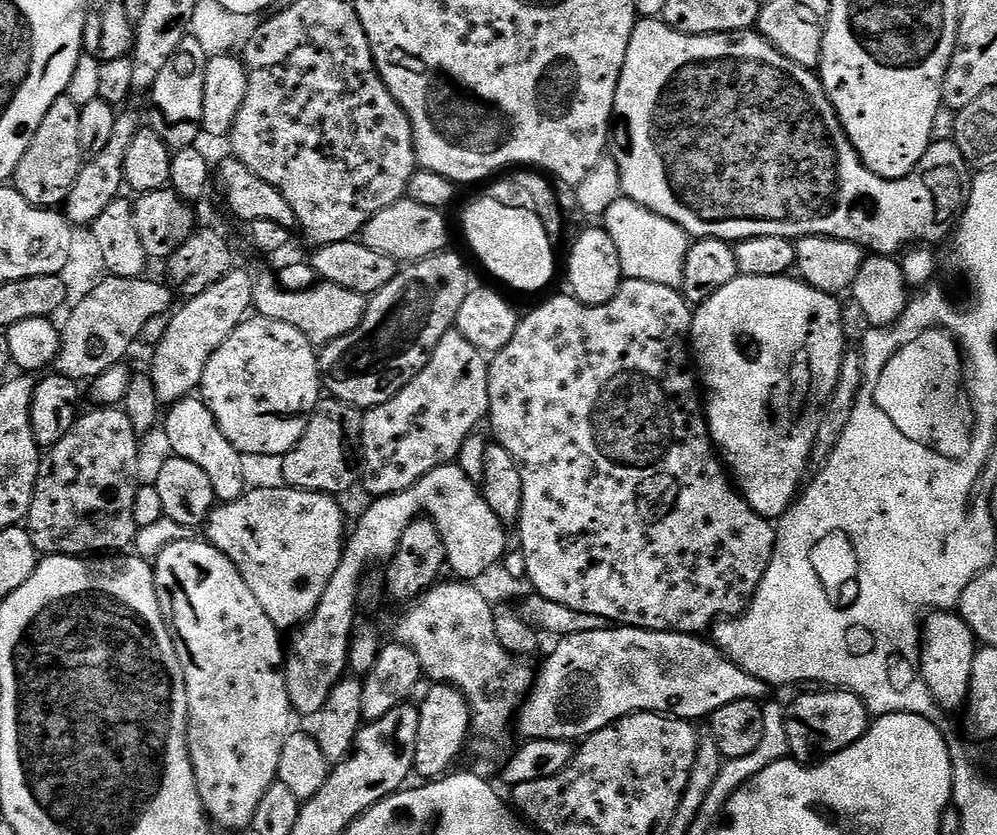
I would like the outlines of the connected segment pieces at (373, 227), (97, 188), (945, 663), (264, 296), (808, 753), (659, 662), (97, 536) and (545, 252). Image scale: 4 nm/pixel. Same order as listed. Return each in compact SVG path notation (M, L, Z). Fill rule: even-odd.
M405 198L394 206L379 212L364 228L362 242L378 254L386 254L397 262L415 262L445 251L448 244L448 220L443 211L422 206L411 198Z
M121 111L117 115L114 134L110 136L106 150L102 150L102 154L91 157L81 168L68 199L62 205L62 211L68 217L69 224L91 226L104 213L106 206L110 206L121 195L120 188L125 187L124 163L126 162L126 152L130 150L130 144L134 142L136 133L140 131L141 127L142 121L134 113Z
M936 610L923 621L920 645L922 684L930 690L936 704L945 713L956 712L959 708L961 711L965 707L977 651L978 641L975 634L955 611Z
M275 275L255 277L252 303L259 315L268 320L286 322L302 330L302 334L306 334L306 338L316 346L329 344L346 334L358 331L364 323L364 311L368 308L368 300L354 290L320 282L301 292L287 292L280 287Z
M816 690L809 696L800 696L790 706L790 724L795 731L790 736L790 752L795 759L801 762L816 762L854 746L863 739L870 729L870 713L867 706L852 692L843 690Z
M605 626L586 634L563 637L535 677L532 691L518 713L521 734L528 740L580 742L635 712L659 712L677 720L701 722L730 702L769 699L770 685L746 674L715 643L705 640L687 632L651 632L623 626Z
M93 407L77 419L62 442L43 457L36 493L28 511L26 527L37 553L46 556L91 557L93 554L120 554L131 549L138 531L134 522L134 498L140 476L138 434L123 407Z
M491 198L476 200L464 212L464 236L472 247L474 255L480 259L480 264L496 280L517 288L520 292L540 292L556 276L556 252L554 242L546 234L538 214L515 204L503 204Z

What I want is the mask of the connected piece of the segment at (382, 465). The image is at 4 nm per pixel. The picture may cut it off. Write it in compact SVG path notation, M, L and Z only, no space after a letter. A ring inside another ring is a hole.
M450 331L444 335L442 342L438 342L438 346L433 350L432 356L426 362L424 369L400 393L394 398L390 398L390 402L382 402L376 408L367 409L363 413L362 419L359 421L362 488L364 484L365 490L370 494L369 497L379 498L405 492L410 486L417 484L426 474L430 474L430 470L434 470L443 464L453 463L457 459L459 452L462 450L463 443L466 442L468 436L480 428L480 423L482 425L485 423L488 415L488 366L489 361L486 359L485 353L479 352L473 344L466 342L466 338L460 332Z

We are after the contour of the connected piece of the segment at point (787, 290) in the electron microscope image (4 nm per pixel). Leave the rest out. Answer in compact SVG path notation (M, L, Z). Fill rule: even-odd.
M737 275L714 294L705 304L699 305L692 313L692 334L690 348L694 353L694 364L706 393L706 415L708 418L708 433L712 435L712 443L718 449L735 487L744 501L748 503L759 516L769 522L779 521L788 513L805 483L804 471L808 468L808 459L812 456L812 447L816 444L816 435L820 432L820 415L824 412L824 403L837 391L838 374L842 370L842 362L846 355L844 349L844 316L840 313L840 304L835 295L812 288L799 278L791 275L758 278L757 276Z

